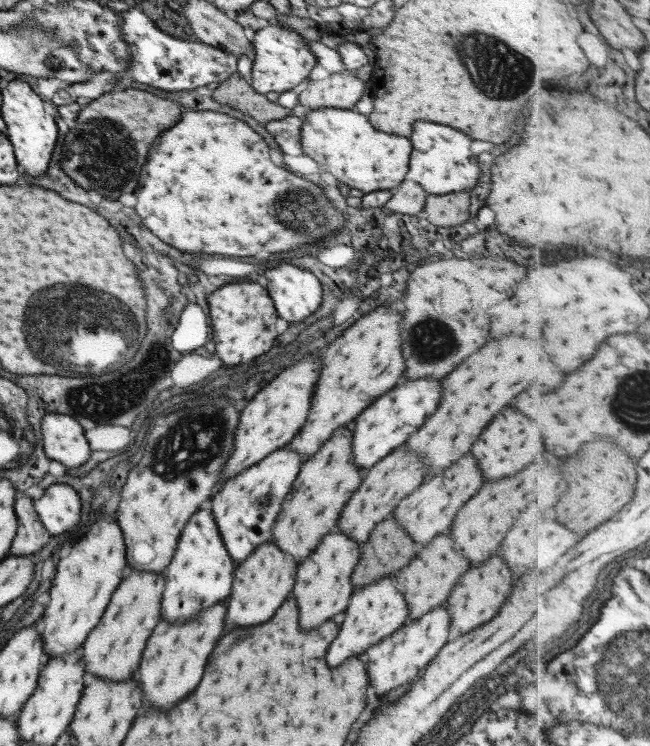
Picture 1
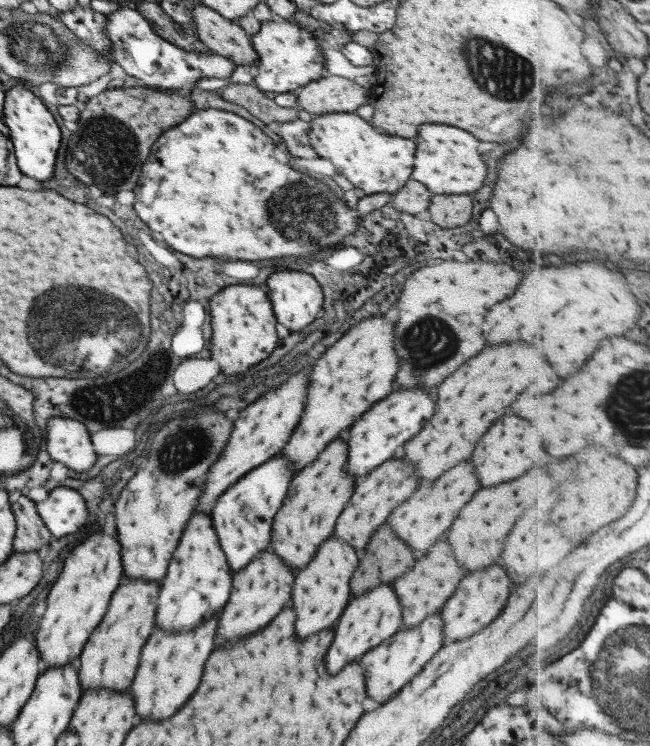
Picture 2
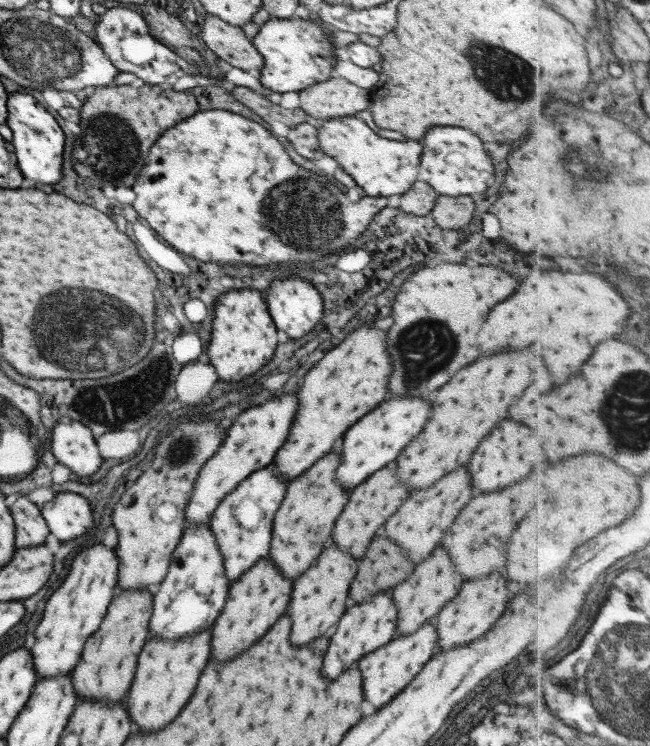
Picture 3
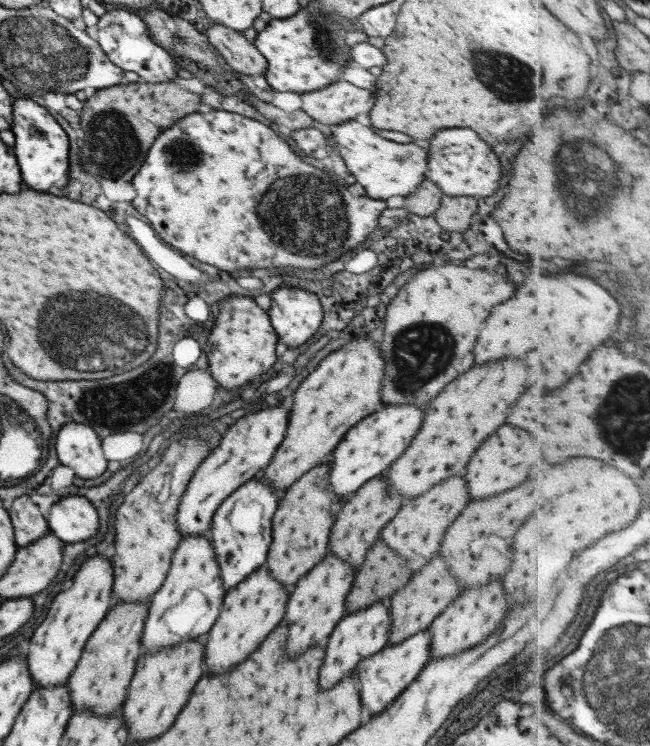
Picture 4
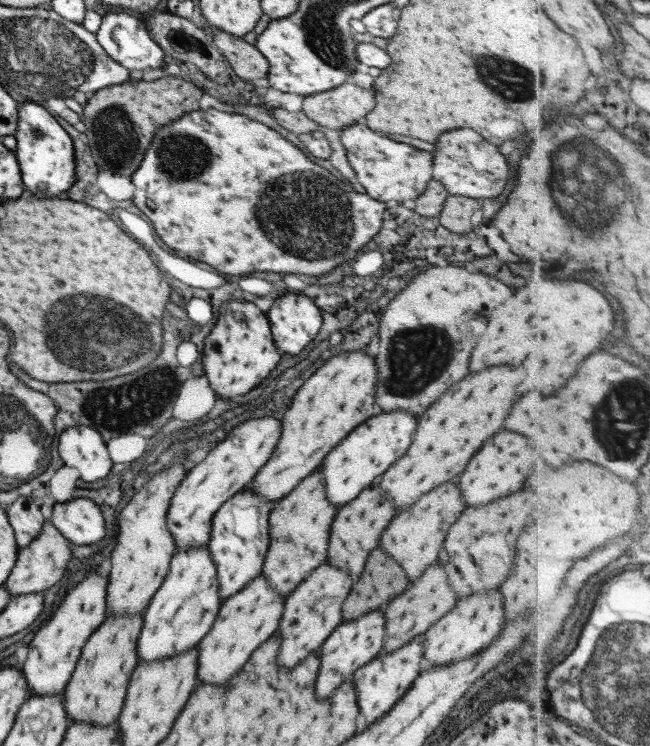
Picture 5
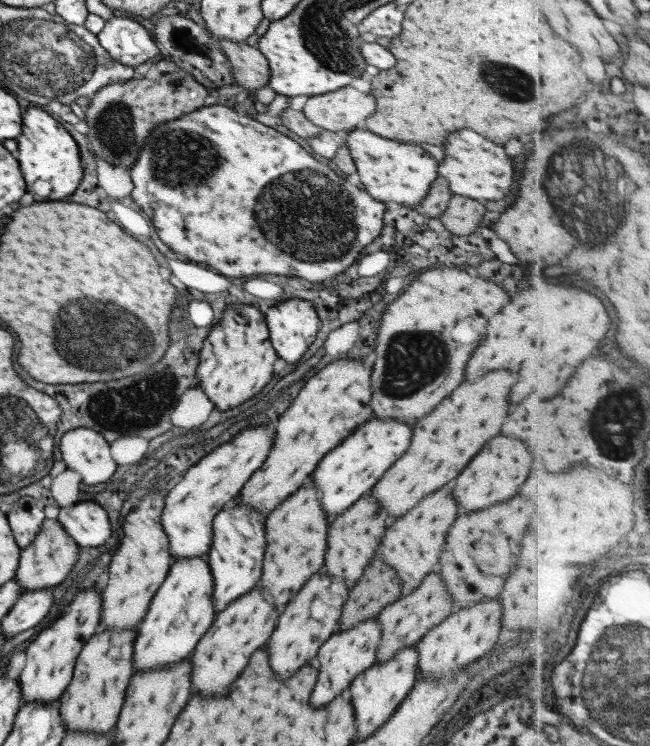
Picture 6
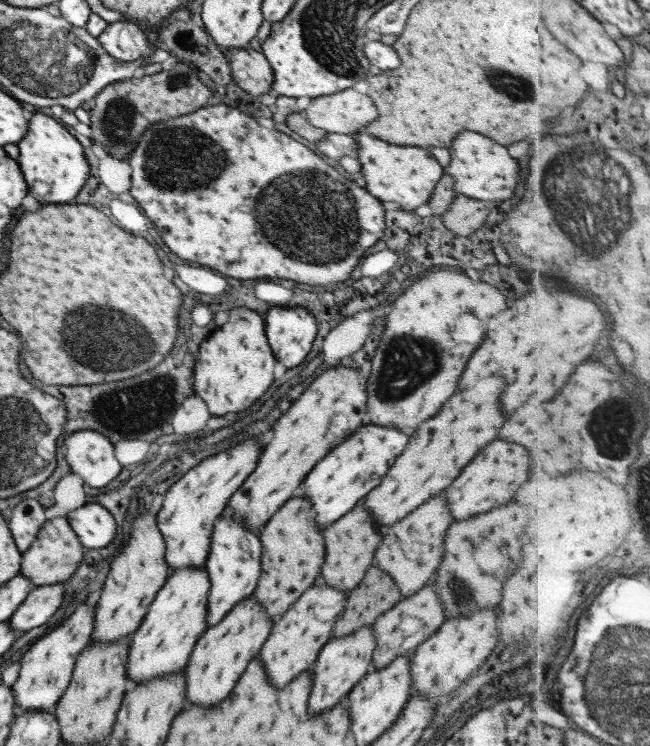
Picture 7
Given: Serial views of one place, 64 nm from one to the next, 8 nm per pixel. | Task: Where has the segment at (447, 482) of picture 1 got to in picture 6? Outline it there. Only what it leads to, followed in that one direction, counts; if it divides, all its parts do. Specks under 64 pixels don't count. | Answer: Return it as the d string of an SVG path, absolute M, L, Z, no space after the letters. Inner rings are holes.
M448 484L448 486L430 493L426 498L422 498L418 502L418 506L414 506L410 512L398 520L390 522L376 550L376 555L382 557L384 563L392 564L391 567L396 568L405 592L418 587L422 582L422 576L426 572L434 570L434 564L438 564L440 552L446 542L446 532L452 526L452 522L456 520L458 504L456 504L456 500L450 498L450 492L444 488L451 488L451 486Z

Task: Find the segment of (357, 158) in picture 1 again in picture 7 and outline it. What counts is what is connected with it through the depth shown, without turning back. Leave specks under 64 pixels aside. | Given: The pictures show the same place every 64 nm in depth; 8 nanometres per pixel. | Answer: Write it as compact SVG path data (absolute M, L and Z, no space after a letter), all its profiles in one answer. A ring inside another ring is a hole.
M364 130L354 134L357 141L357 158L362 166L362 176L366 180L365 189L374 198L381 202L396 202L397 208L402 210L415 210L418 206L426 204L434 184L442 178L442 166L432 158L432 154L424 148L416 146L396 146L396 144L386 144L384 140L370 136Z

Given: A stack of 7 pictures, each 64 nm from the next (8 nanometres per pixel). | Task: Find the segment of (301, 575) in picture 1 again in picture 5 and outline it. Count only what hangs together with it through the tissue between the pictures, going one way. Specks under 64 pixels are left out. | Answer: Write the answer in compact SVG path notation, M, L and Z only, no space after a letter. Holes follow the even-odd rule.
M326 562L314 569L309 576L285 598L285 607L276 635L282 640L278 664L292 668L308 654L319 652L324 641L343 621L343 604L350 594L355 578L342 569Z

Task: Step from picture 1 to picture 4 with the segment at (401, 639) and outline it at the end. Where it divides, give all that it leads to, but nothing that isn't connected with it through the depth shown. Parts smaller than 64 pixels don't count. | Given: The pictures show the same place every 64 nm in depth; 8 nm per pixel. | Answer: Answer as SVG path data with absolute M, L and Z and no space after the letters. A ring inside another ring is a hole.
M424 629L401 643L386 645L374 656L362 659L354 668L359 680L359 691L362 704L368 706L371 716L380 714L389 704L397 700L397 696L420 674L430 661L431 632Z

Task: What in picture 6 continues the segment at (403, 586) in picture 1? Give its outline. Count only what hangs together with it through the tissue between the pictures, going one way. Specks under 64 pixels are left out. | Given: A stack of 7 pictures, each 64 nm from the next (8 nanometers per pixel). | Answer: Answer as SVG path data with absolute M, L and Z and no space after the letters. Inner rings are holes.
M430 572L430 576L422 580L422 584L412 591L406 591L398 600L386 605L377 616L382 636L376 651L376 662L385 663L404 648L412 648L418 644L433 626L440 624L451 613L450 602L452 600L446 592L442 576L438 572Z

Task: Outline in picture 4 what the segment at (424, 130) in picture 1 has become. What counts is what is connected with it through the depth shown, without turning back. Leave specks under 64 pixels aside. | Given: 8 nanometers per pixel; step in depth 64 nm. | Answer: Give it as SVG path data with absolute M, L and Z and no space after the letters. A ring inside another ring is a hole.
M446 128L446 130L438 130L430 138L426 180L432 180L438 188L442 188L444 195L451 197L492 196L502 178L500 168L502 166L498 162L498 156L470 128Z

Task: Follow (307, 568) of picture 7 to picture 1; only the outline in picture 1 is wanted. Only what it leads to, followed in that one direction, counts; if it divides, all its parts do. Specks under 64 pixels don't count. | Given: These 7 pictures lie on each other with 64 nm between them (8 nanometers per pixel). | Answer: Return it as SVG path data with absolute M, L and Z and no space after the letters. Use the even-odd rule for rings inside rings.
M342 426L338 432L334 432L334 436L330 436L330 440L326 440L326 444L322 444L320 452L301 466L272 529L276 548L292 556L298 564L308 558L322 537L337 528L344 502L348 502L352 492L360 486L360 480L360 470L352 456L352 430L350 426Z

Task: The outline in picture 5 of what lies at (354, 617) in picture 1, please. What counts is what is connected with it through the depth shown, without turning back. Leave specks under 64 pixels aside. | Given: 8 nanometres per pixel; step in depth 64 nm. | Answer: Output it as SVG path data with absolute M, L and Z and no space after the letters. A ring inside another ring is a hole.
M373 610L357 619L342 621L324 641L318 654L321 658L320 674L316 680L316 696L328 698L342 682L350 682L354 671L364 667L374 657L382 654L385 641L385 616L381 610Z

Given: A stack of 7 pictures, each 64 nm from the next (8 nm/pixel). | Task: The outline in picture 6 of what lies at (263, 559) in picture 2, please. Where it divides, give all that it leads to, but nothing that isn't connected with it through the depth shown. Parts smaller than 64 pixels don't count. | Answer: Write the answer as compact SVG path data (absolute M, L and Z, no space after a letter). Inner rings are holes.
M259 584L230 602L224 611L220 611L190 657L194 668L192 682L196 686L196 692L206 696L224 694L228 686L238 678L238 674L246 668L252 652L258 650L262 644L267 644L277 625L280 611Z

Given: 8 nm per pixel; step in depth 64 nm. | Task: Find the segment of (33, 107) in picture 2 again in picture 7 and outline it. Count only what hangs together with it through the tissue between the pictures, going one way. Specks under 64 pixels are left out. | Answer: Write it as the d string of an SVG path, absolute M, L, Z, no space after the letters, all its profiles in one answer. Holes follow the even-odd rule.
M35 112L28 115L28 119L28 130L17 144L19 155L16 161L24 174L24 180L28 182L28 188L32 188L36 182L52 186L50 194L32 194L32 196L42 204L70 202L81 191L90 176L90 166L81 142L69 132L65 124L54 120L51 116Z

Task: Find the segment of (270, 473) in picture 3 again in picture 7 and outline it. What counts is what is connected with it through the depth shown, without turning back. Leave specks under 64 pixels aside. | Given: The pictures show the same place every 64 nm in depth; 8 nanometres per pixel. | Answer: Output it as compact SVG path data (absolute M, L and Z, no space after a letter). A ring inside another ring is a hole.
M226 507L216 520L204 566L211 584L207 602L207 628L218 624L236 604L252 595L261 576L261 538L242 526L240 521L232 521L230 514L231 510Z

